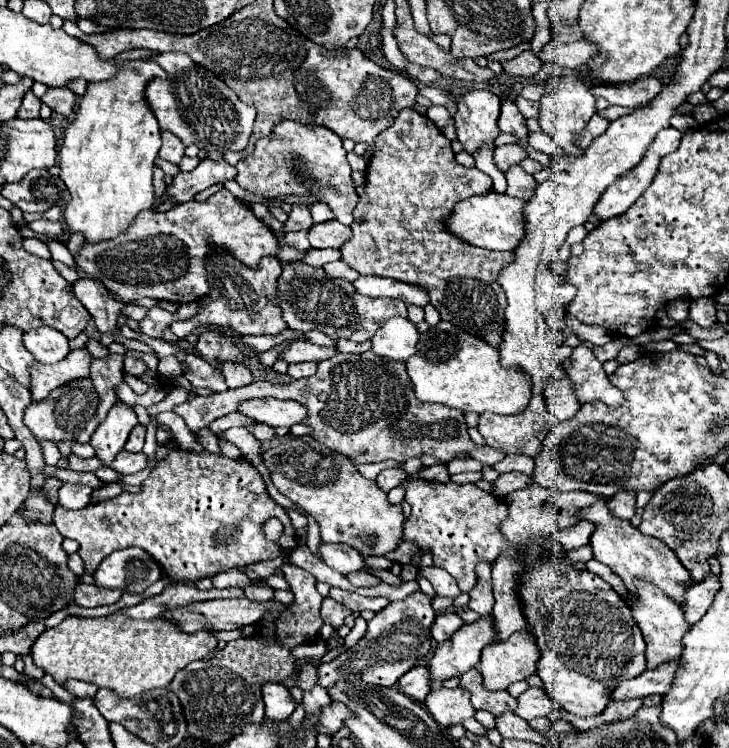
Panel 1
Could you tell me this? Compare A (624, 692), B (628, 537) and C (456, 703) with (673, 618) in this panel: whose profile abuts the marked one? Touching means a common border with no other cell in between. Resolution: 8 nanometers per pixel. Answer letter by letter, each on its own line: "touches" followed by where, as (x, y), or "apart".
A: touches (663, 663)
B: touches (656, 587)
C: apart

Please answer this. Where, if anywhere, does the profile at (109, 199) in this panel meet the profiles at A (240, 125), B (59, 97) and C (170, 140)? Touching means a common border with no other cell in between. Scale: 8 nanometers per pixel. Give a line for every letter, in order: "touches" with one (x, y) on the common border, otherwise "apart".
A: touches (147, 83)
B: touches (75, 109)
C: touches (161, 142)

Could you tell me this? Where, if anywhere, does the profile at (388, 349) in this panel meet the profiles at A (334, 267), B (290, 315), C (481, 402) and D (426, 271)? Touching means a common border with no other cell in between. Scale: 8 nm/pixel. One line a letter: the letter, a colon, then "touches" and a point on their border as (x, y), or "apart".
A: apart
B: touches (386, 321)
C: touches (415, 349)
D: apart

